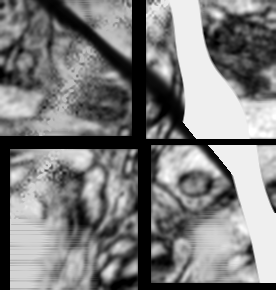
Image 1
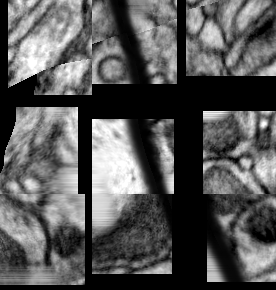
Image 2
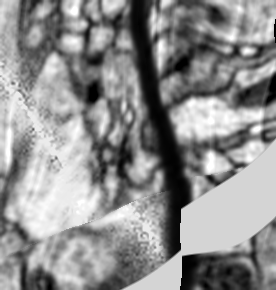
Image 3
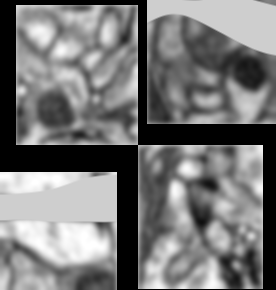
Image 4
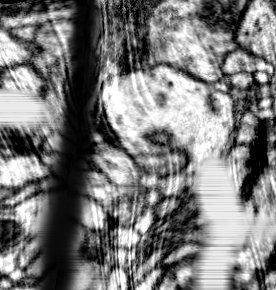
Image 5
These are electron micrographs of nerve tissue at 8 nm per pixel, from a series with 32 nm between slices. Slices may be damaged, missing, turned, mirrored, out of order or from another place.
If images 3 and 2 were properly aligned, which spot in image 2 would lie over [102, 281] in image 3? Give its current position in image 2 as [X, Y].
[118, 217]

